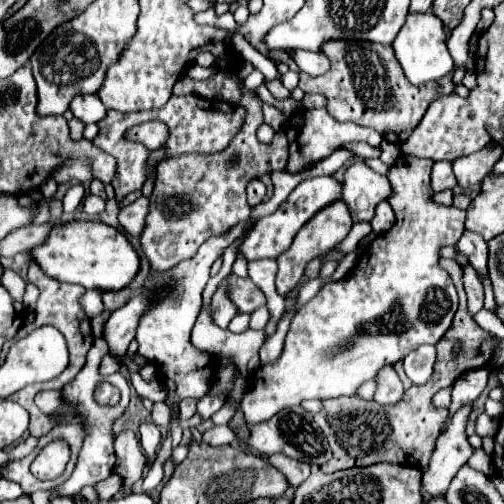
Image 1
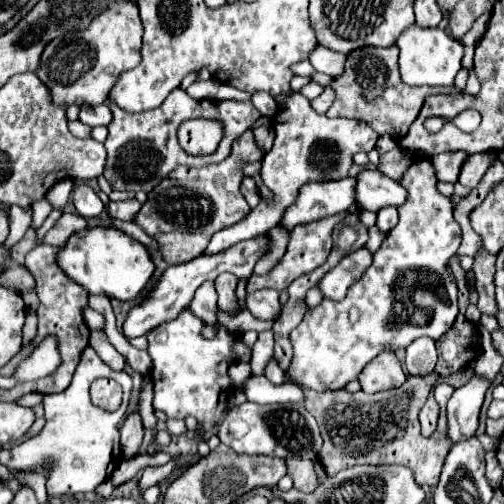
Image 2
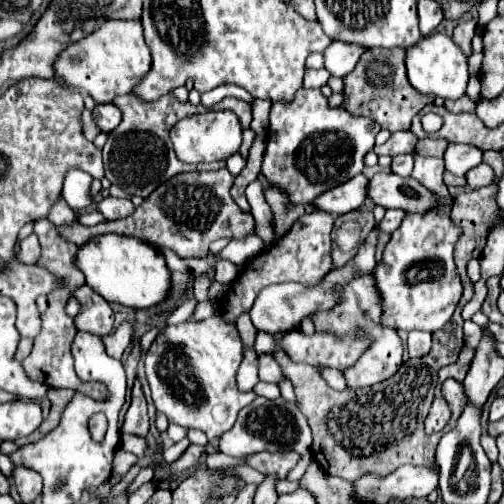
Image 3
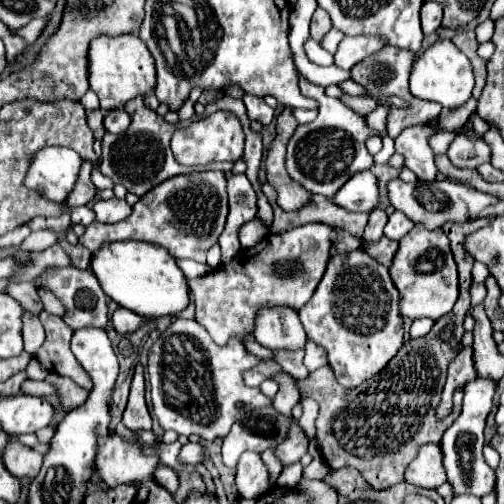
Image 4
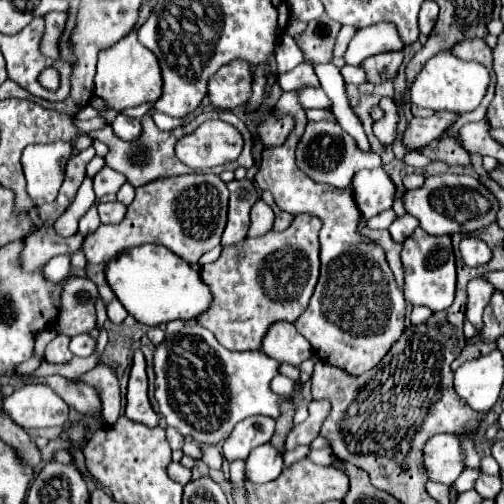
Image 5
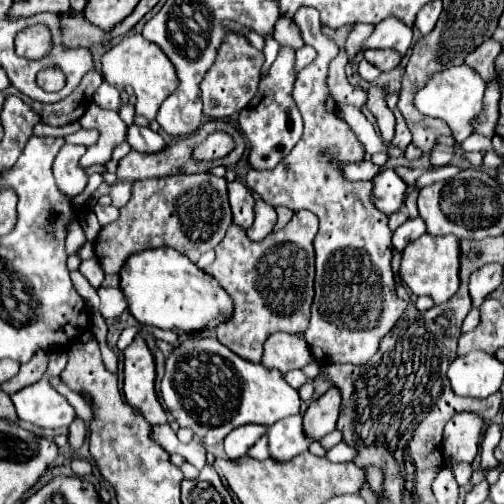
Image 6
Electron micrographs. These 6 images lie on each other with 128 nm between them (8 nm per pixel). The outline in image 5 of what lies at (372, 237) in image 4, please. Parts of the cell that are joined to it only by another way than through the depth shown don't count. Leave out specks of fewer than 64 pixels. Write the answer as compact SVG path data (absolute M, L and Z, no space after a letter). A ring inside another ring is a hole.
M388 210L388 212L382 212L380 216L370 218L370 220L368 220L368 228L372 228L372 230L382 230L382 228L388 228L394 220L396 220L394 210Z

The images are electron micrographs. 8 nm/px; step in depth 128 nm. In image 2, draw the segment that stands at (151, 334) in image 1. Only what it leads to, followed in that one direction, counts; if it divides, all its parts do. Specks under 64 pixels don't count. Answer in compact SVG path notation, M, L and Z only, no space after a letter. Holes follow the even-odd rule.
M292 92L278 108L272 118L274 128L274 146L262 160L260 176L264 185L274 192L272 202L260 202L250 216L234 224L232 228L224 228L216 232L206 248L206 254L218 254L242 240L256 238L270 228L274 228L288 206L292 206L298 198L298 190L310 182L328 182L328 180L342 180L348 176L352 168L352 156L358 152L370 152L376 146L378 134L366 122L358 122L352 118L328 118L318 114L310 100L306 100L300 92ZM184 310L176 318L176 322L162 324L160 328L156 328L156 332L148 334L148 344L150 344L148 354L152 358L150 378L154 384L154 408L166 412L168 418L194 416L200 424L204 424L204 432L210 432L222 420L222 416L232 408L230 398L234 394L234 386L232 386L232 380L228 376L228 368L236 360L234 344L236 344L238 336L230 334L223 325L218 323L216 336L212 340L208 340L202 336L202 328L204 328L204 322L196 316L192 316L190 310Z

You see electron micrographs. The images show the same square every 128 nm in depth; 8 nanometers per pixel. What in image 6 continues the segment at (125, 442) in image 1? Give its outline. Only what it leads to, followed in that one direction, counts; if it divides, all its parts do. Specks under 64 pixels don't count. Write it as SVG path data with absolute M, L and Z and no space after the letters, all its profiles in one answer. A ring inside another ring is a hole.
M138 334L124 350L124 398L130 406L140 408L150 424L164 424L168 422L168 414L158 402L154 380L154 356L144 338Z

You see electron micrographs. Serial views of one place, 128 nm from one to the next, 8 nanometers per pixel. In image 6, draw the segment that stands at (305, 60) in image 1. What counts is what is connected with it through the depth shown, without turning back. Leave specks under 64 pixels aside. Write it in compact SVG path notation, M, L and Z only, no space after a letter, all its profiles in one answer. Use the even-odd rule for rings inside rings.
M388 18L388 20L382 20L380 24L376 24L372 36L364 44L364 50L394 48L396 52L400 52L404 56L406 50L410 48L410 44L412 44L412 28L406 26L398 18Z

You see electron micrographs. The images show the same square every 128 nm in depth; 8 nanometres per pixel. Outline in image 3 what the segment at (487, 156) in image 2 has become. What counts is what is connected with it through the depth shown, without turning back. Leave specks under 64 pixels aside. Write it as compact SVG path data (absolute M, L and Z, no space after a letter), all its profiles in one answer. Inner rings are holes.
M482 162L480 166L472 168L472 172L468 172L466 178L468 178L468 186L474 190L474 188L482 188L482 186L492 184L496 176L494 176L494 170Z

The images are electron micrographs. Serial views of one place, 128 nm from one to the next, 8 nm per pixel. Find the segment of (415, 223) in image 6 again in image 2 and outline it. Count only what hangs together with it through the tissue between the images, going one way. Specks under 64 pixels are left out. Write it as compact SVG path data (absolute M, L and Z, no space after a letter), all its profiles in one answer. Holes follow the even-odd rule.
M388 206L388 208L382 208L380 212L378 212L378 228L386 234L386 232L390 232L394 226L396 226L396 222L398 222L398 210L396 208L392 208L392 206Z

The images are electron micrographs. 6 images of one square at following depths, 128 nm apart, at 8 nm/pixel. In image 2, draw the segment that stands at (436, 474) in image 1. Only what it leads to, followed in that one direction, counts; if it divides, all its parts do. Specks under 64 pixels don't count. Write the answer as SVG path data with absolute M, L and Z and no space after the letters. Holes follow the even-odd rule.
M472 376L464 386L456 388L448 400L448 438L450 444L456 440L466 440L478 428L478 416L484 402L486 390L492 386L492 380Z

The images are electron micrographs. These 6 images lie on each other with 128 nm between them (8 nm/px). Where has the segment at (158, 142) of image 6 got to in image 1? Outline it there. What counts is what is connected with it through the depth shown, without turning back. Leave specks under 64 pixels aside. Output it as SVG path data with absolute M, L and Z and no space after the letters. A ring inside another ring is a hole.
M76 96L76 100L70 104L70 110L84 124L100 122L106 116L106 108L98 96Z

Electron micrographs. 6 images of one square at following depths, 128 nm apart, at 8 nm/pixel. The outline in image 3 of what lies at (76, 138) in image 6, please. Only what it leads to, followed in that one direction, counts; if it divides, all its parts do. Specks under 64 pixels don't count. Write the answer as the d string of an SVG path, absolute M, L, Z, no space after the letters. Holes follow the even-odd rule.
M128 94L128 96L120 96L114 100L114 104L122 110L124 114L124 120L120 122L120 126L116 130L112 130L108 134L108 140L104 144L104 172L106 172L106 178L120 186L124 192L128 194L138 194L142 198L146 198L154 188L158 188L162 182L170 180L172 176L180 174L180 172L190 172L190 170L208 170L213 168L217 170L224 168L226 162L215 161L213 165L204 164L184 164L176 158L174 154L174 148L172 148L172 142L170 142L170 128L186 118L186 116L192 116L192 114L200 114L204 112L206 108L200 104L200 106L192 106L190 102L182 104L178 100L174 100L172 94L166 94L162 96L160 100L154 100L154 102L146 102L146 100L140 100L136 94Z

